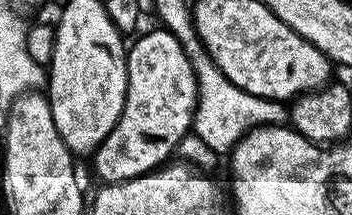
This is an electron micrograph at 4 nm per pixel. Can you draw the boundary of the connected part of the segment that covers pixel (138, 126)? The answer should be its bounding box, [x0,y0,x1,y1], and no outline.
[93,29,199,184]

